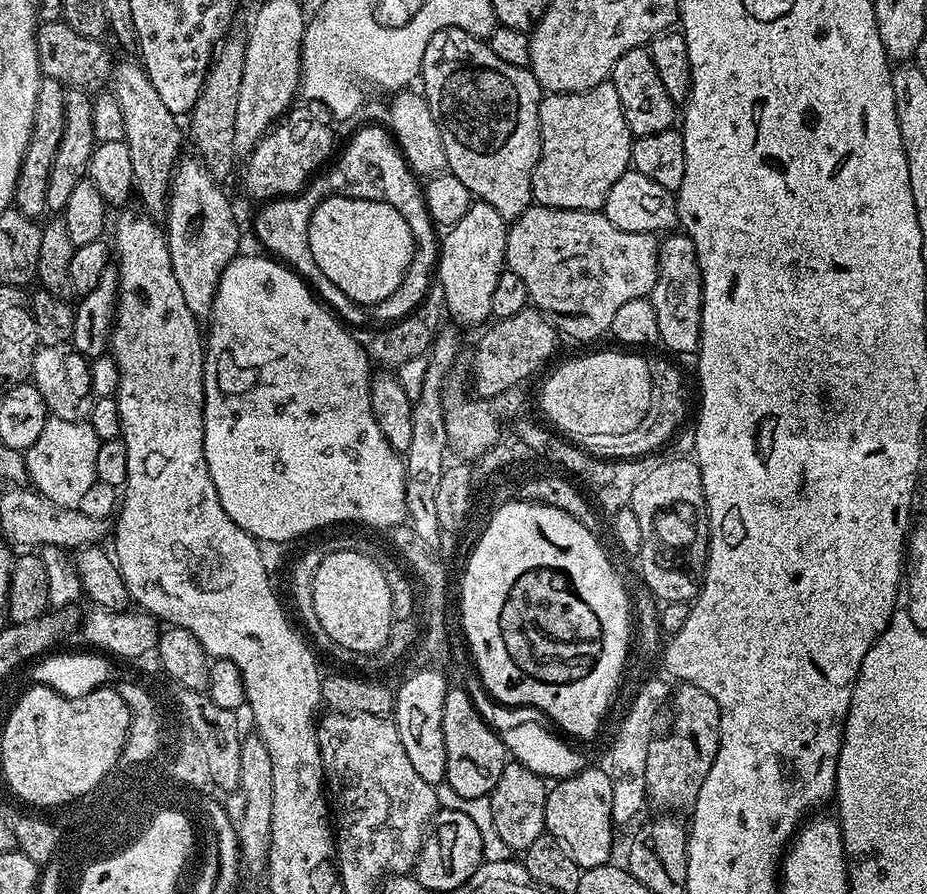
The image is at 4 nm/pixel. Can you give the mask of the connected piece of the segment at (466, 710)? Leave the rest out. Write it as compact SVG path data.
M463 686L449 687L442 706L442 732L446 738L446 783L462 798L487 796L494 790L506 763L506 749L497 729L478 714Z

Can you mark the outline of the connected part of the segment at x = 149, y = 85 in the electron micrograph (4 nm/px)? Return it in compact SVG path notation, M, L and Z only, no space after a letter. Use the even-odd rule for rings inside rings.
M136 58L117 59L112 66L110 90L118 98L118 106L122 106L122 119L126 125L124 140L130 146L130 162L134 165L135 195L140 196L143 211L153 220L165 219L168 211L168 189L172 186L172 176L176 166L182 159L180 143L185 143L186 136L180 133L181 121L158 98L158 90L154 90L154 82L146 74L144 65Z

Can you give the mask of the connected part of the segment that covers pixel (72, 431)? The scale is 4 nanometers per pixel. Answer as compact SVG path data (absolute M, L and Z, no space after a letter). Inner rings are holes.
M50 416L46 426L32 447L24 455L27 474L33 489L48 501L63 508L77 508L82 497L98 480L95 461L98 458L100 439L87 421L67 422L57 416Z

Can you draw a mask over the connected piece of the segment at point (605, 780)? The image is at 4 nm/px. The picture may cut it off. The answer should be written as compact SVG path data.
M587 766L573 776L557 779L546 798L547 835L552 836L574 858L580 869L609 863L612 856L612 777L607 771Z

